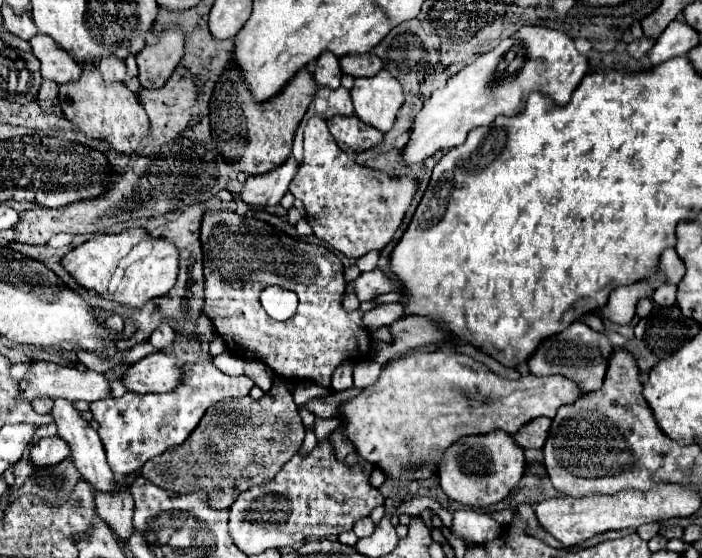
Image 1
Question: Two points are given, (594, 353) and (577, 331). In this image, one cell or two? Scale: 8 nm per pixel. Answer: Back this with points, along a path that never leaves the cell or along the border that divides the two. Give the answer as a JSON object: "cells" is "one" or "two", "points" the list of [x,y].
{"cells":"one","points":[[581,345]]}

